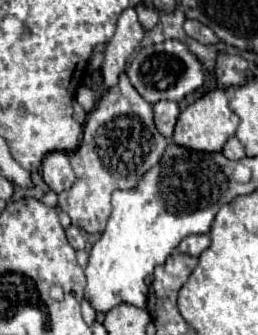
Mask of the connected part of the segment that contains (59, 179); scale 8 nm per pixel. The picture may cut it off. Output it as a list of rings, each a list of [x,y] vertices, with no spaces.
[[[49,153],[43,161],[43,173],[41,175],[43,175],[43,181],[55,193],[71,189],[75,183],[75,173],[71,169],[67,153]]]

